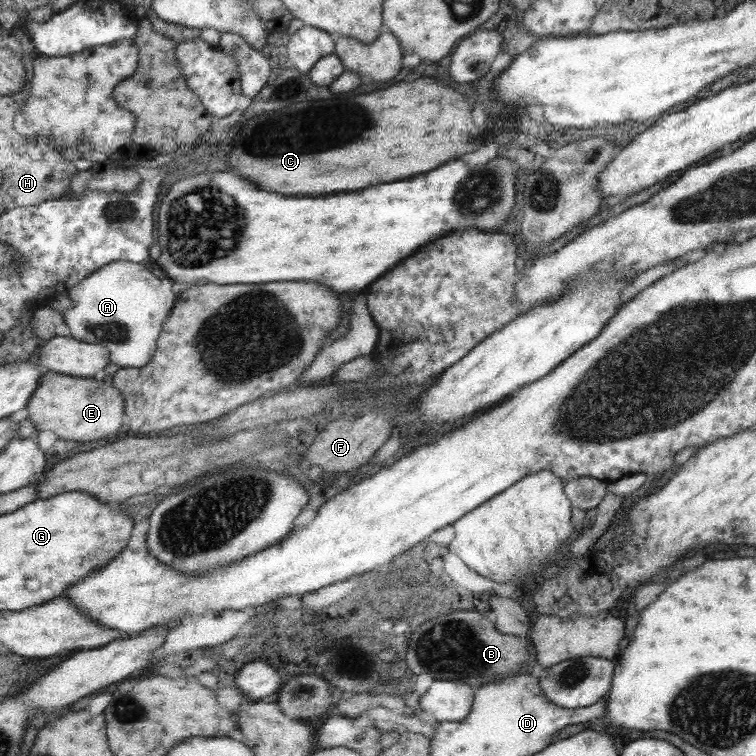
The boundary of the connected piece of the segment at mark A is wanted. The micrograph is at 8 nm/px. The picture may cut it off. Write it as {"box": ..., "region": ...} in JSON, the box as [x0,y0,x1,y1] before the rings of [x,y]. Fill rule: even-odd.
{"box":[62,262,172,368],"region":[[[111,262],[68,290],[73,306],[63,312],[62,319],[71,338],[103,345],[118,368],[139,368],[151,360],[157,337],[172,311],[172,283],[153,262]]]}

